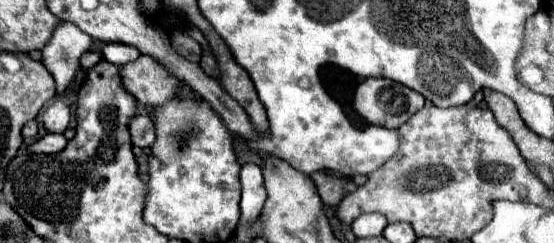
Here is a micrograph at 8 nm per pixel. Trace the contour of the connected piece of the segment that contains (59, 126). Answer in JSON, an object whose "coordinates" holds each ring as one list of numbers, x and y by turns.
{"coordinates":[[60,100,50,104,42,114,42,124,46,132,64,132,70,124,70,108]]}

